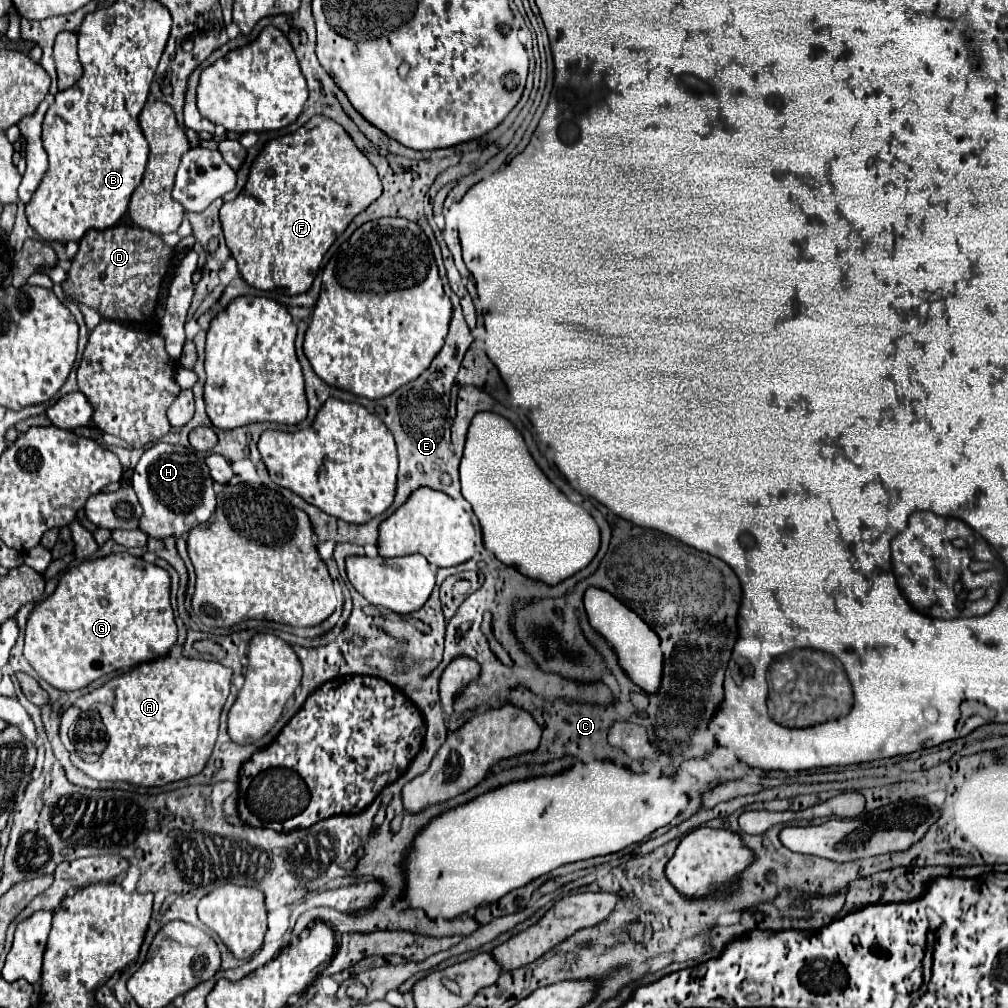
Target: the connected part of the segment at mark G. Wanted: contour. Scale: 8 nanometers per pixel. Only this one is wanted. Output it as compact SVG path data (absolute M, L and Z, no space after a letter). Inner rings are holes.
M120 552L106 558L86 560L80 566L68 570L60 578L54 594L34 606L26 624L24 656L38 672L38 676L44 678L50 686L72 692L82 690L90 682L120 668L154 662L166 656L174 644L176 622L170 606L170 574L142 558Z

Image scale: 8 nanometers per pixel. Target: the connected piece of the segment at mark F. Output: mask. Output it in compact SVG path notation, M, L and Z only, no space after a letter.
M314 116L294 134L268 142L252 164L244 192L220 208L226 244L238 262L242 278L258 290L284 290L290 296L310 290L324 254L348 228L354 216L366 210L382 194L376 168L356 148L350 134L326 116Z

